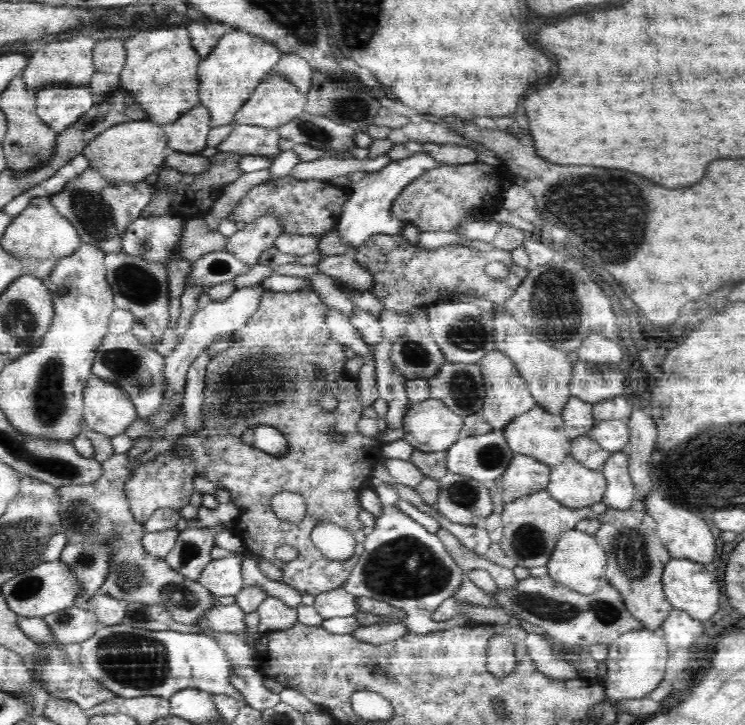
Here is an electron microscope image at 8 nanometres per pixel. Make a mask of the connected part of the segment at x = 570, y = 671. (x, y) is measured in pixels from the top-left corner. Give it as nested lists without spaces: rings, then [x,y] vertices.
[[[529,633],[525,638],[525,646],[536,668],[548,678],[570,680],[579,678],[574,665],[564,658],[557,658],[552,653],[548,642],[539,634]]]

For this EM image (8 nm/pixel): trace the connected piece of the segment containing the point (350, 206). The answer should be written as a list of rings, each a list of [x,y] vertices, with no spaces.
[[[426,152],[391,161],[384,170],[372,176],[352,174],[352,183],[348,187],[348,203],[342,206],[340,215],[336,218],[335,227],[342,231],[346,241],[362,245],[373,234],[394,234],[400,232],[403,223],[392,213],[393,203],[418,175],[437,166],[435,159]]]

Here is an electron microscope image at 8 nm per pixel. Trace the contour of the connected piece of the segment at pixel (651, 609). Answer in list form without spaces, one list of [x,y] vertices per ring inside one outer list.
[[[636,499],[628,510],[607,509],[598,520],[601,526],[594,536],[598,540],[598,543],[605,548],[607,554],[605,575],[609,585],[613,586],[619,592],[622,602],[625,604],[628,612],[630,612],[630,615],[645,630],[652,631],[652,633],[658,631],[666,621],[666,618],[669,618],[669,615],[674,610],[670,601],[666,598],[664,592],[665,584],[662,582],[664,568],[672,560],[672,557],[662,542],[662,539],[655,531],[656,521],[650,515],[648,509],[646,509],[646,502]]]

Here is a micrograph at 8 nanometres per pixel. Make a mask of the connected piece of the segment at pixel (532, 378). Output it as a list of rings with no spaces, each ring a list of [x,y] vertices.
[[[498,312],[493,320],[495,346],[502,351],[516,367],[525,380],[530,394],[535,398],[537,406],[552,415],[562,415],[566,402],[572,398],[573,364],[568,361],[566,353],[552,348],[548,343],[536,340],[530,331],[518,324],[509,314]]]

